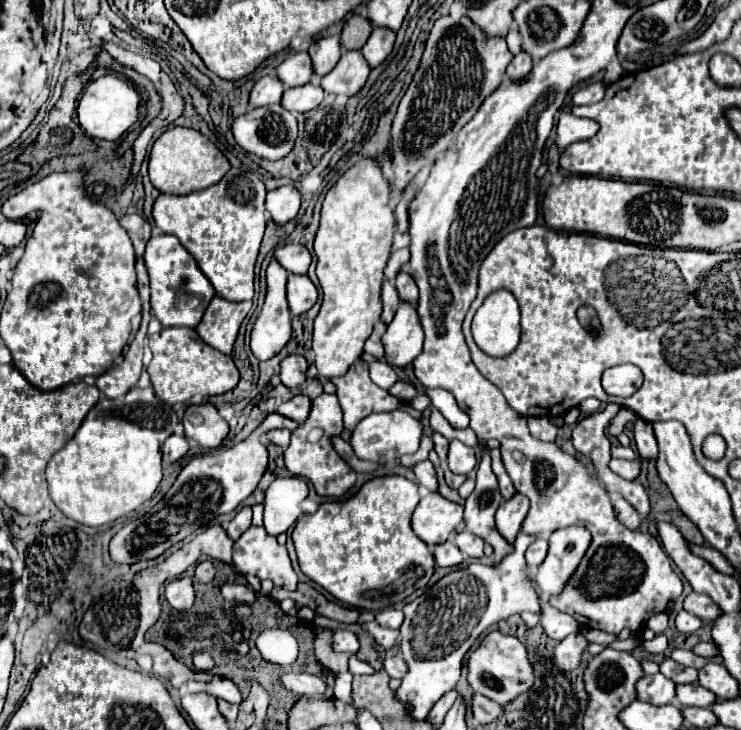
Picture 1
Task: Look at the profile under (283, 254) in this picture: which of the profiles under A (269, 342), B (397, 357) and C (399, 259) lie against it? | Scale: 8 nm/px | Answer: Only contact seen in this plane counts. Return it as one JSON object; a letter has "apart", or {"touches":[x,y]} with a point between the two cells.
{"A":{"touches":[280,265]},"B":"apart","C":"apart"}

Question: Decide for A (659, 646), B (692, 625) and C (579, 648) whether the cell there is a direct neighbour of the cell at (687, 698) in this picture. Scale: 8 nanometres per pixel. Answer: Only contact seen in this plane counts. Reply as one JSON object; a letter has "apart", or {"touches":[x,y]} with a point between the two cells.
{"A":"apart","B":"apart","C":"apart"}

